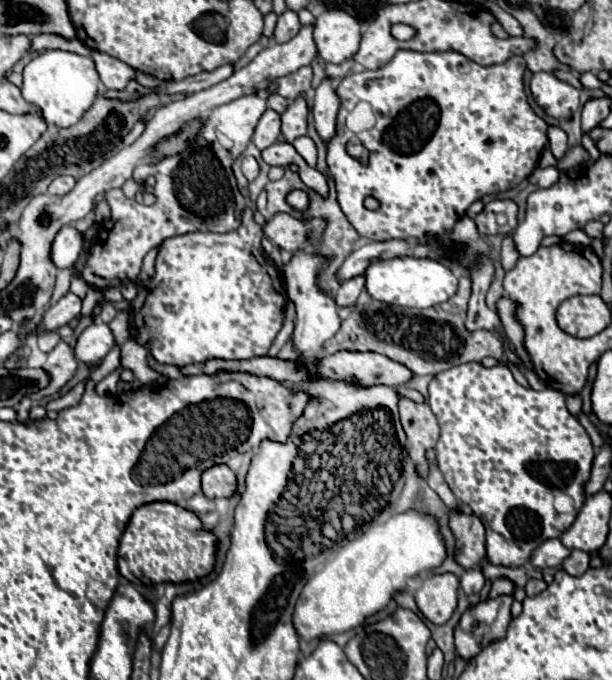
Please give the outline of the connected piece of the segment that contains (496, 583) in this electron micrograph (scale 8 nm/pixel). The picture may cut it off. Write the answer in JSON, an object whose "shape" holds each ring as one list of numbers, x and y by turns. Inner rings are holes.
{"shape":[[497,578,497,580,493,580,493,586,491,586,491,598,495,598,495,596,503,596,503,594,507,594,507,596,511,596,515,592,515,584,509,580,509,578]]}

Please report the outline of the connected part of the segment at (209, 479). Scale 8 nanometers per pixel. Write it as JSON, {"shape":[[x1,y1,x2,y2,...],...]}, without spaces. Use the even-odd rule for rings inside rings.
{"shape":[[219,464,203,472,201,486,207,498,231,498,237,492,237,478,229,466]]}

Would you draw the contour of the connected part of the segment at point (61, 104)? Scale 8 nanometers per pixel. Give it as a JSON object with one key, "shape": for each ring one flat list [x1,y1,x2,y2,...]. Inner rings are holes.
{"shape":[[45,50,37,54,23,70,21,94,25,100,41,110,47,124,67,128,75,124,93,104,99,92,99,74,89,56,79,56,67,50]]}

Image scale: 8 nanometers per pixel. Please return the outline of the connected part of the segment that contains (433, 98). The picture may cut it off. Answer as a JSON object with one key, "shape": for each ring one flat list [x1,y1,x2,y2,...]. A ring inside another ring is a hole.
{"shape":[[399,50,391,58,391,62,387,62,385,66,381,66,377,70,365,70,365,72,359,72,359,74,349,74,349,76,345,76,339,82,337,96,341,98,341,110,339,110,339,116,337,116,337,134,327,142,327,166,329,166,329,172,333,174,333,178,335,178,339,206,345,212,347,220,353,224,353,228,359,232,359,236,365,236,369,240,391,240,391,238,423,240,425,236,445,236,445,234,449,234,453,230,455,220,465,216,467,208,473,202,477,202,477,200,481,200,483,196,489,196,489,194,499,194,499,192,507,192,507,190,517,188,537,168,541,150,547,144,547,124,545,124,543,118,539,118,533,112,533,108,527,102,525,84,523,84,525,68,527,68,527,64,525,64,523,56,513,56,513,58,509,58,503,64,479,66,473,60,469,60,467,56,463,56,459,52,453,52,453,50,449,50,449,52,429,52,429,54,425,54,425,52,411,52,411,50],[359,100,367,100,371,104,371,108,373,108,373,112,377,116,377,124,371,130,367,130,367,132,353,134,353,132,349,132,345,128,345,116,355,108,355,104],[349,140,359,140,369,150,367,162,359,162,359,160,351,158,345,152,345,144],[367,196,373,196,379,202,379,210,367,210,363,206,363,200]]}

